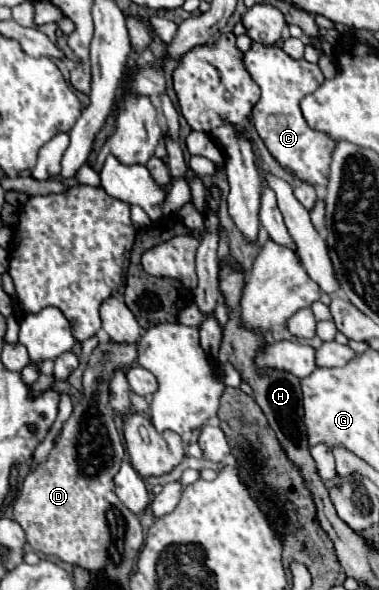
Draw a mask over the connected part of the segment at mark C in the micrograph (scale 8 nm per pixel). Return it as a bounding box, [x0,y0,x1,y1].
[243,43,335,185]

